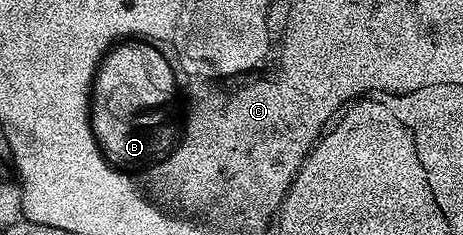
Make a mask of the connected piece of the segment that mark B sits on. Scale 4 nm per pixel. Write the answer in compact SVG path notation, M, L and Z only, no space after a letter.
M121 32L121 36L112 36L107 45L97 55L93 63L93 72L89 76L87 95L85 96L85 108L83 118L88 120L88 129L94 140L95 151L100 154L101 161L105 163L105 168L111 170L111 174L120 174L123 178L144 178L146 174L151 174L151 170L159 170L159 166L167 166L167 162L175 154L179 154L183 142L187 142L187 118L193 116L195 98L187 98L187 86L189 82L179 82L179 70L175 70L175 62L155 46L155 42L147 42L147 38L139 38L139 34L127 34Z

